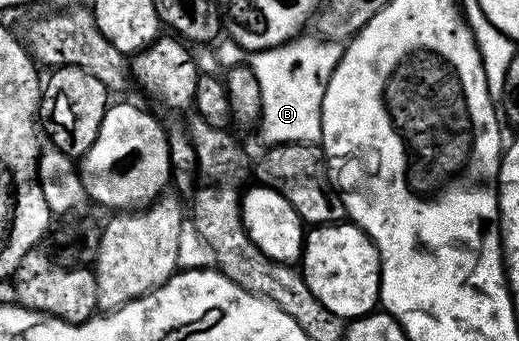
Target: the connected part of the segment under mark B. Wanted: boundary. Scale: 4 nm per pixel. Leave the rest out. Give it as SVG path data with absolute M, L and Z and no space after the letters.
M299 38L286 44L282 43L278 47L272 47L266 54L268 56L259 56L255 60L254 67L256 69L264 68L267 71L268 80L264 79L261 83L261 100L263 106L261 109L261 125L263 124L263 136L268 141L268 145L274 146L276 144L311 144L318 141L322 137L323 131L321 130L321 110L323 109L323 95L325 94L325 86L329 82L329 78L333 74L333 70L336 68L337 62L343 56L344 45L338 43L335 38L327 38L331 40L307 40L305 38Z

